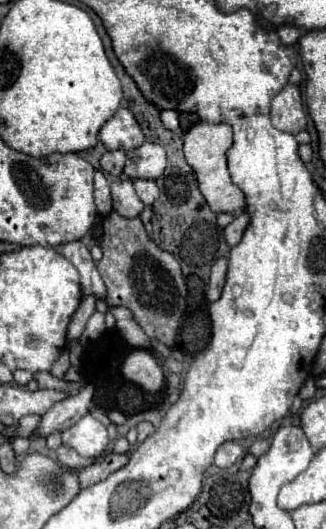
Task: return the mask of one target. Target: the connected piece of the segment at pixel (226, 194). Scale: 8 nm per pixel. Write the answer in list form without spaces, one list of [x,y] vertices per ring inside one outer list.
[[[199,122],[195,124],[183,138],[183,152],[187,164],[195,170],[199,190],[205,196],[209,208],[213,212],[229,212],[235,214],[241,208],[245,208],[245,194],[239,186],[231,182],[229,170],[227,170],[227,150],[233,146],[233,130],[227,124],[209,124],[209,122]]]

